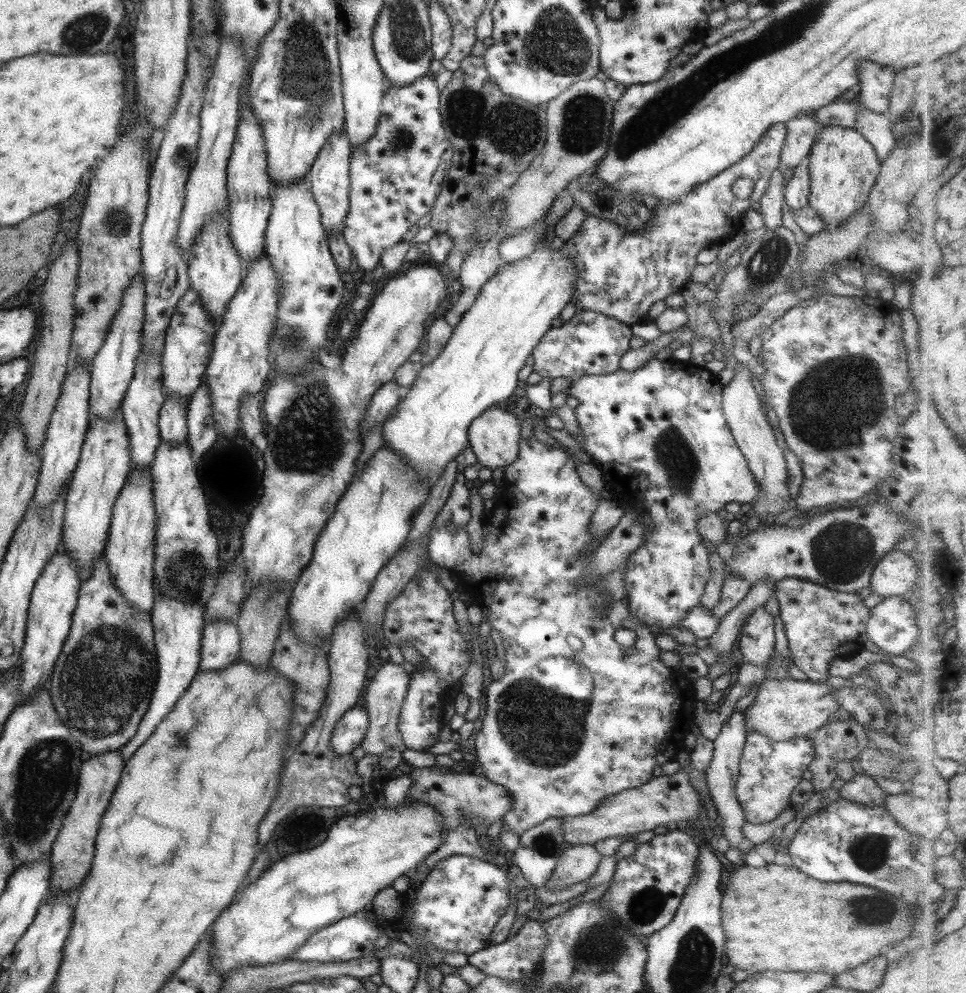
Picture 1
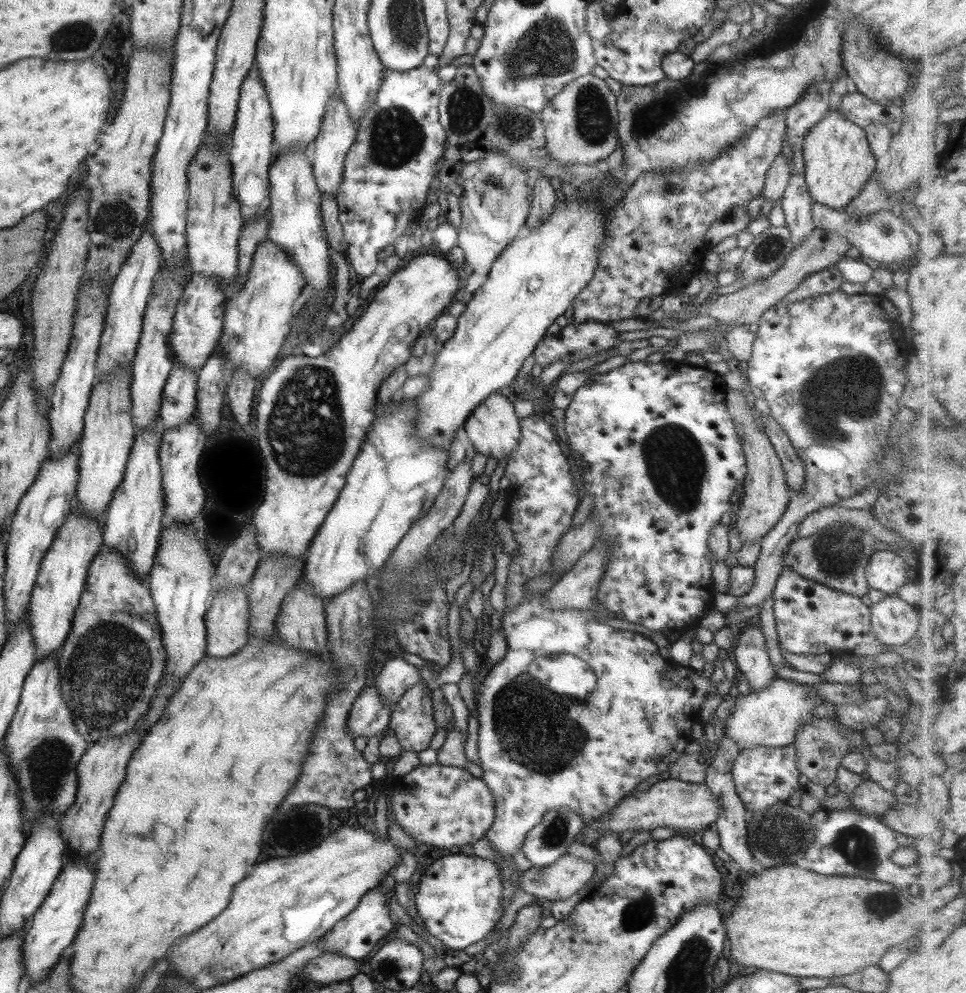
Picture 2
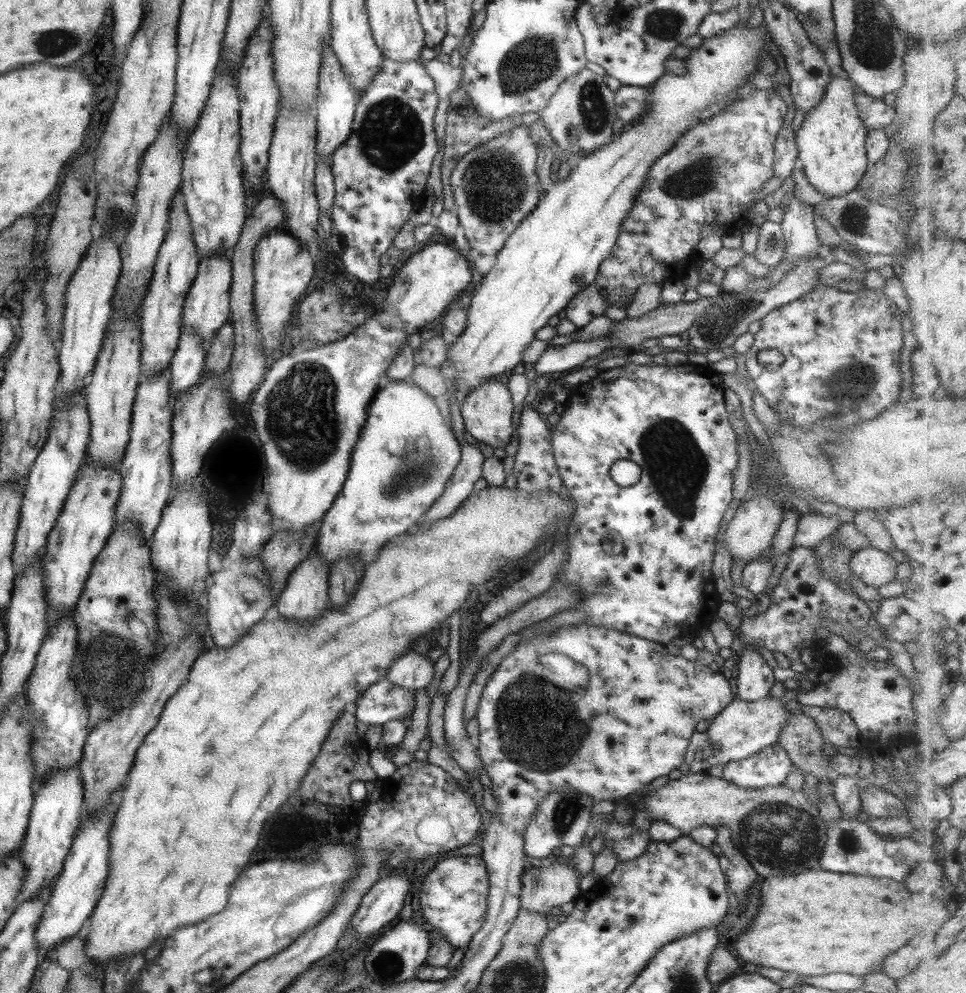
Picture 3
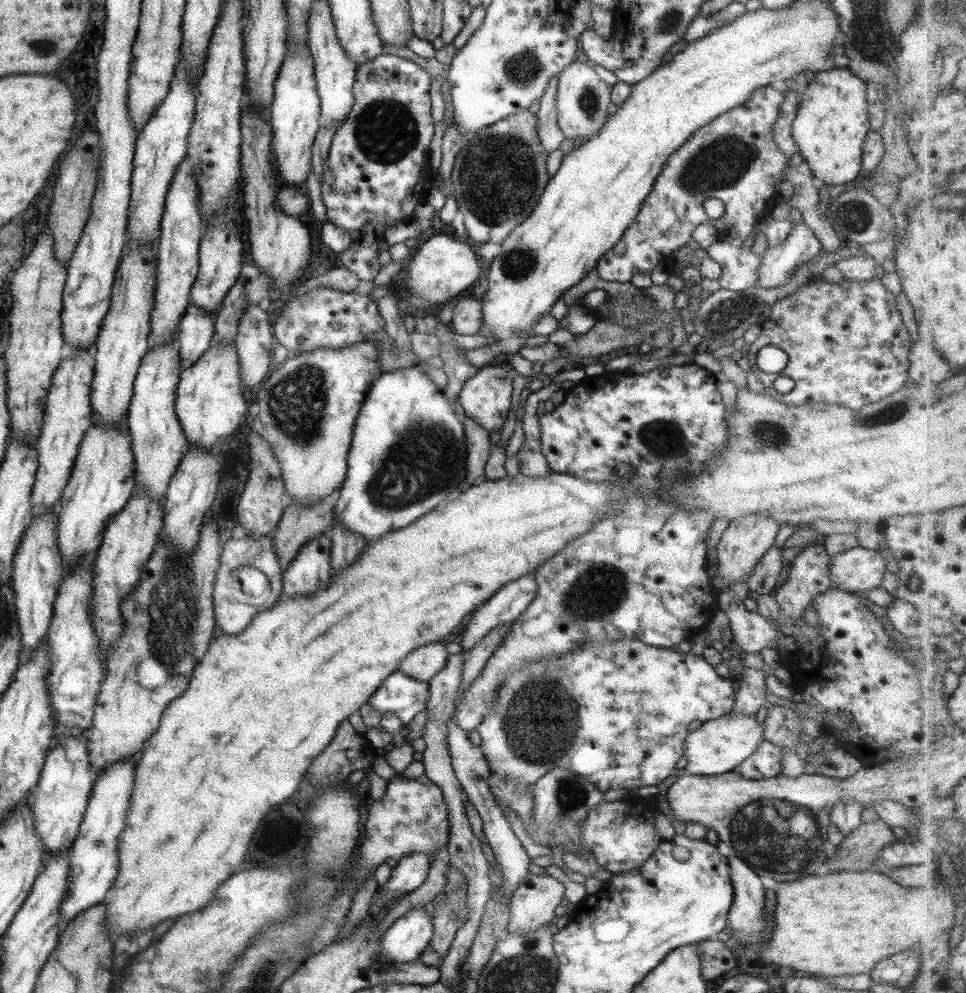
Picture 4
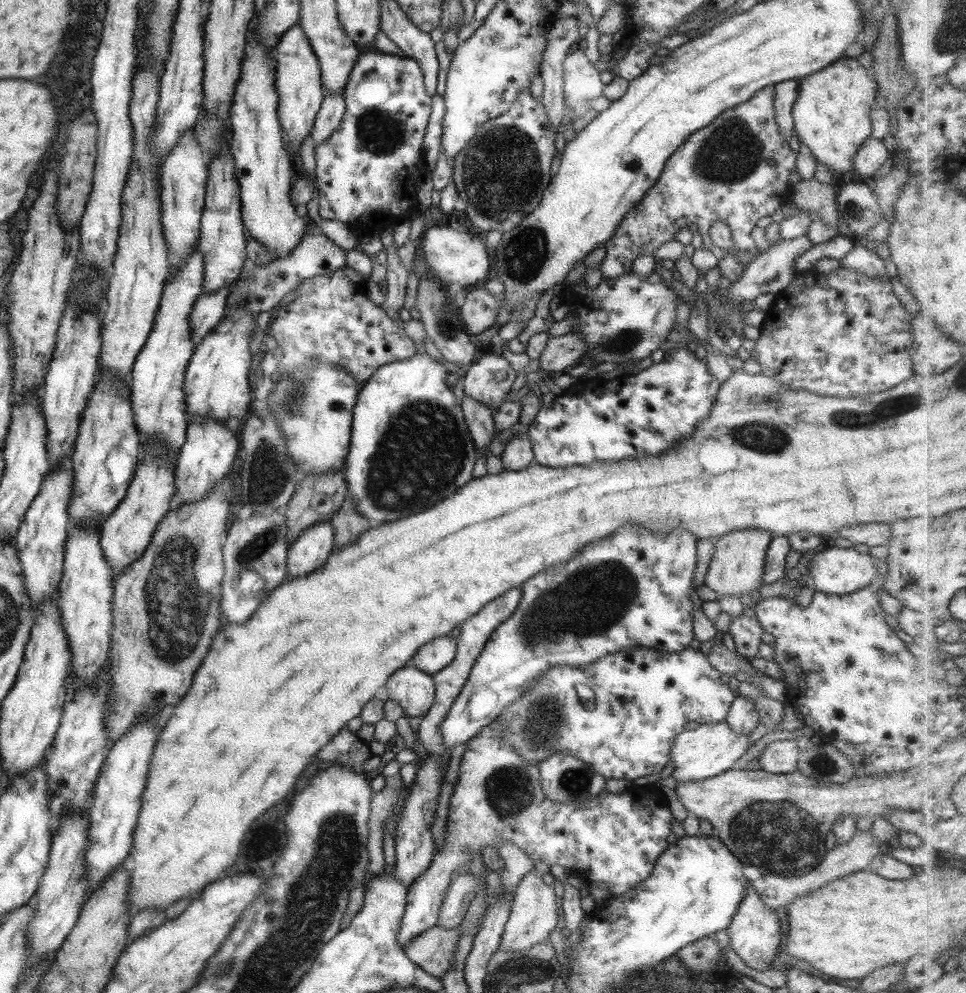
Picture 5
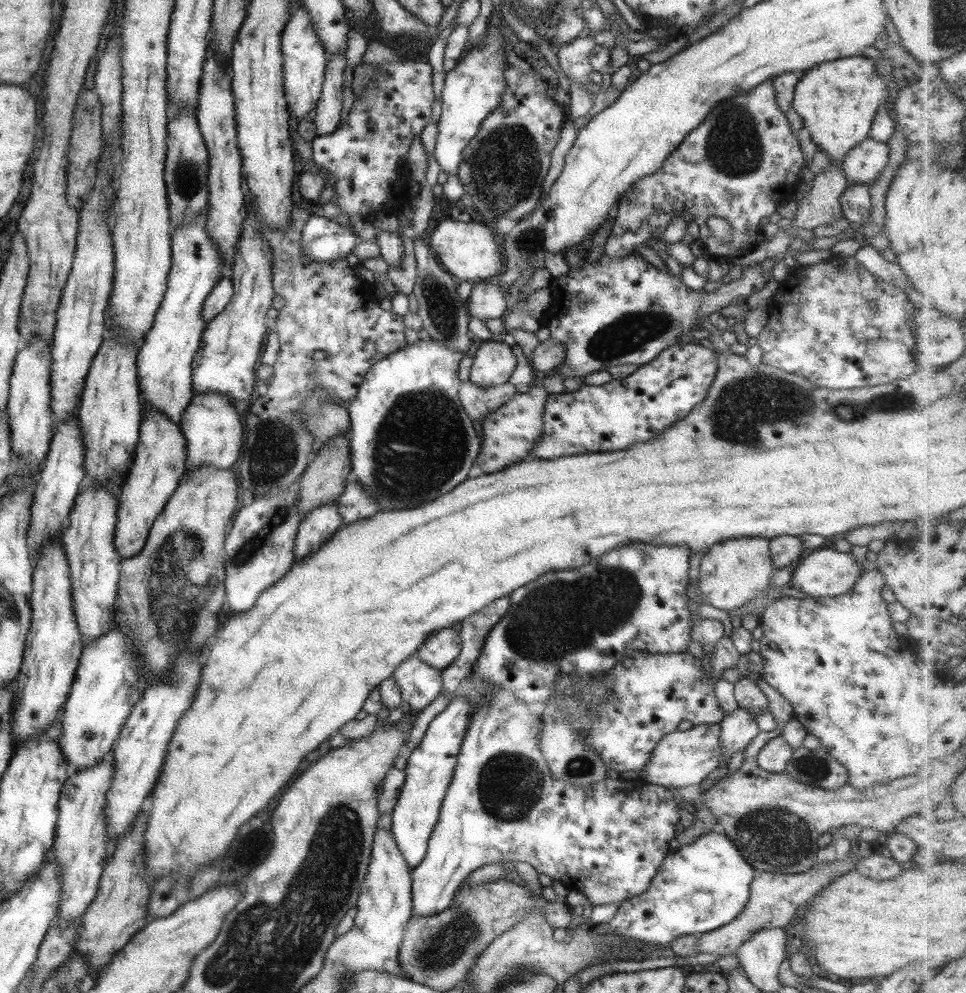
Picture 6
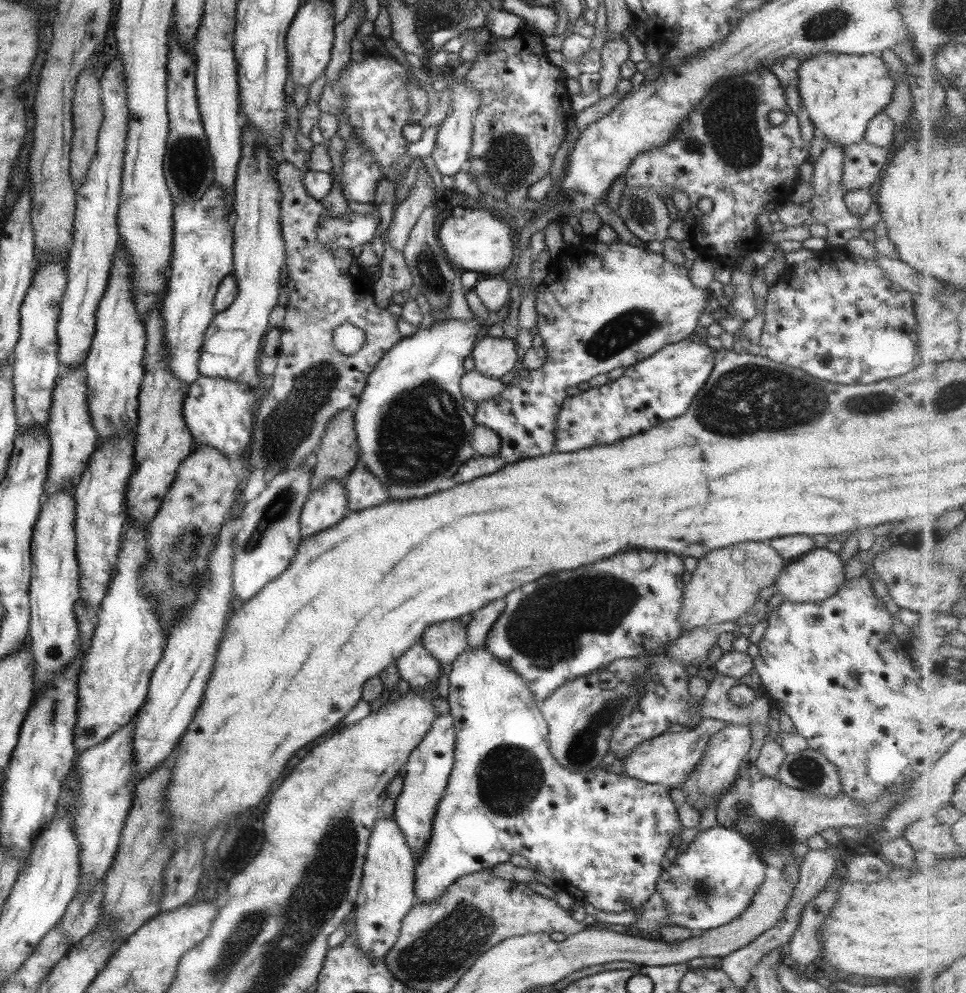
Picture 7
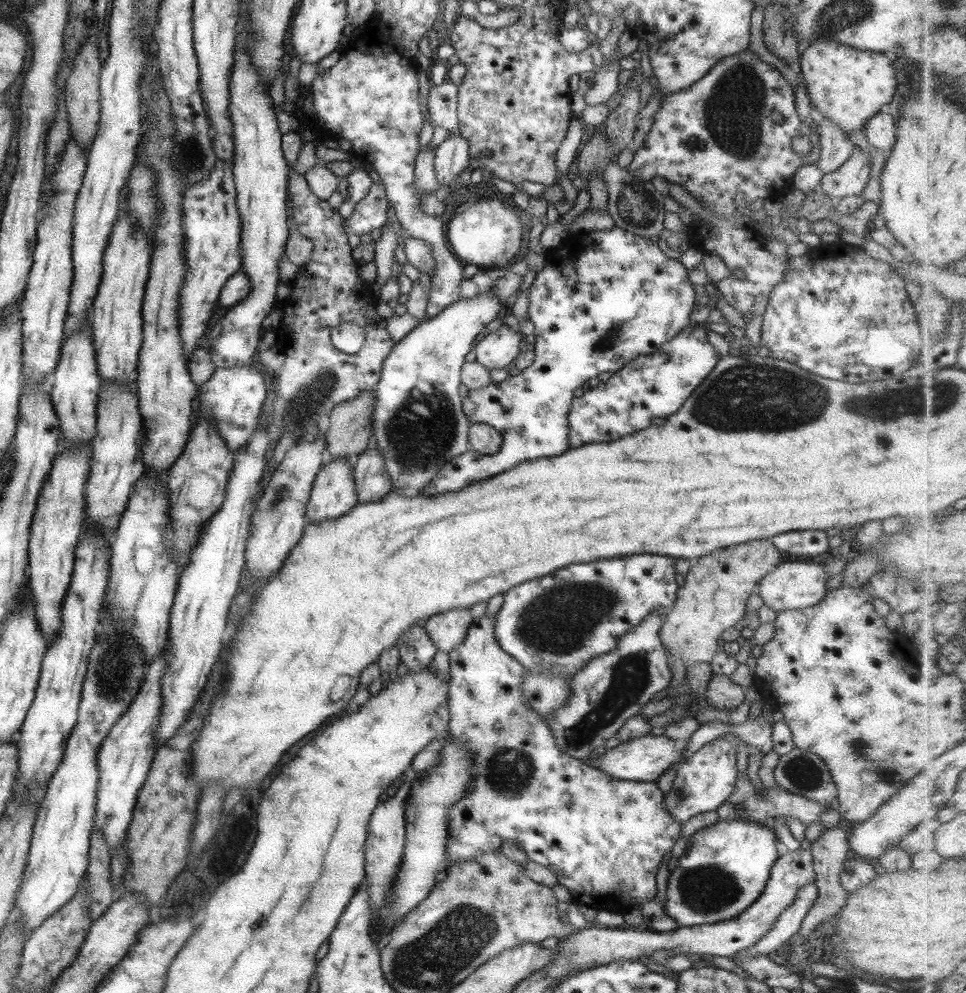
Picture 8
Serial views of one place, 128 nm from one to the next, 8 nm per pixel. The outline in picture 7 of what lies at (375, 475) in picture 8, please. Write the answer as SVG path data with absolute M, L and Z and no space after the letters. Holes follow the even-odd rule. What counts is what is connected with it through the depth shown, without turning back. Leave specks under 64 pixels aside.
M355 466L343 482L347 492L348 512L373 508L389 499L387 488L365 466Z

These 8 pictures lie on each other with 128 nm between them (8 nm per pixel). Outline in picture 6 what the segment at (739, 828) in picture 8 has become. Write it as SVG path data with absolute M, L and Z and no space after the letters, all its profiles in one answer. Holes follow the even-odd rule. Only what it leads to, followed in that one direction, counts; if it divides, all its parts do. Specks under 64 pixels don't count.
M708 832L699 835L695 842L680 846L674 851L670 850L665 855L647 890L629 900L621 901L615 915L607 922L607 930L616 940L624 939L635 947L638 944L649 944L654 950L668 950L671 940L675 940L677 936L701 935L731 922L747 904L750 884L755 875L756 872L743 860L741 852L724 833Z

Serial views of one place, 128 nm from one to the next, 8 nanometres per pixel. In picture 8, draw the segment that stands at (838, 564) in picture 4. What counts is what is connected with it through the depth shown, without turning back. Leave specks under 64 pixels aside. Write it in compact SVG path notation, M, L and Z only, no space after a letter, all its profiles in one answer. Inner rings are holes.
M829 555L811 559L810 562L791 562L788 560L781 562L773 571L765 574L765 577L762 577L758 583L756 589L763 605L774 611L780 611L803 609L818 604L828 592L826 590L828 580L826 568L830 564Z

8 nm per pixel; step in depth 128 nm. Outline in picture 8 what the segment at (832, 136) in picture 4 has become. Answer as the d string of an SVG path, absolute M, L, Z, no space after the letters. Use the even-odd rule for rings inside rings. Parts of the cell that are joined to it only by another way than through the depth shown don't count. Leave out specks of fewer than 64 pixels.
M815 40L815 42L801 47L797 65L807 89L811 107L819 112L822 118L827 118L833 122L833 125L841 129L841 132L848 134L853 130L864 129L865 124L879 113L883 105L892 104L892 97L895 95L895 88L897 87L894 74L895 62L895 60L879 52L857 50L857 48L829 42L829 40Z

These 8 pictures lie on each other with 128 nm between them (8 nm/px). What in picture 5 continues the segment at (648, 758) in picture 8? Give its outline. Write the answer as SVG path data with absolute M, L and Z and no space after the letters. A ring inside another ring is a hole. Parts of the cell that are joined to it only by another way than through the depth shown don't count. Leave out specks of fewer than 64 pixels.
M724 720L698 724L692 730L683 730L677 736L673 736L671 746L669 746L669 759L675 766L670 775L676 783L679 783L703 780L729 771L737 758L745 754L747 746L749 746L747 737L745 733L733 733Z

